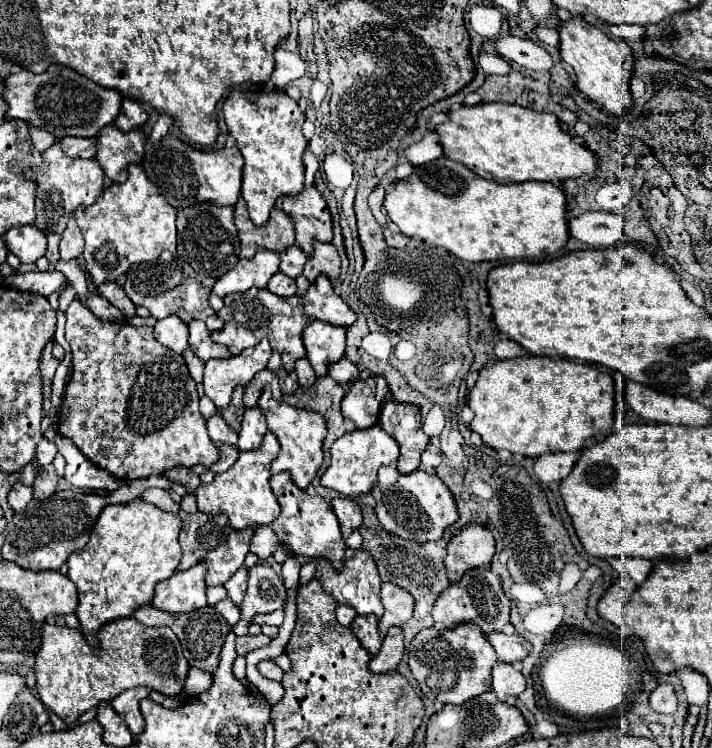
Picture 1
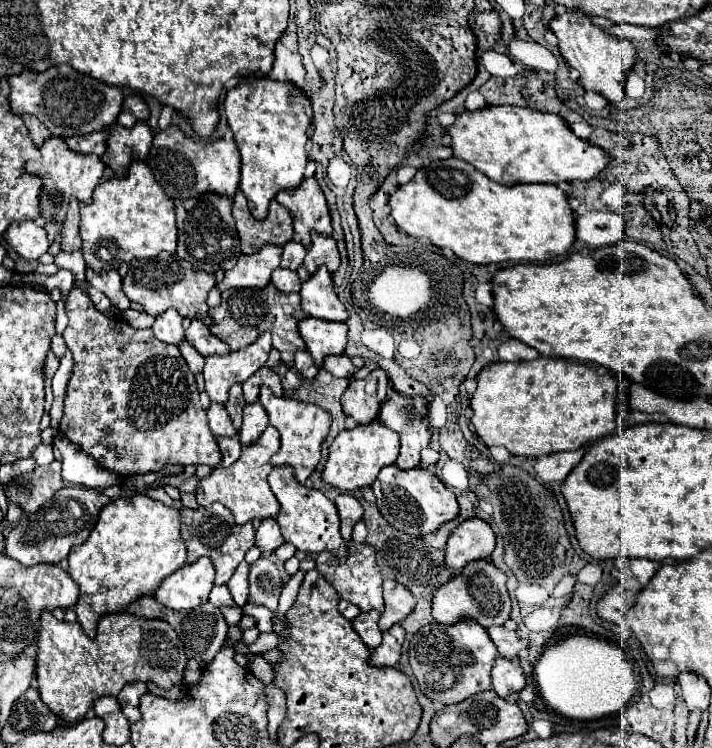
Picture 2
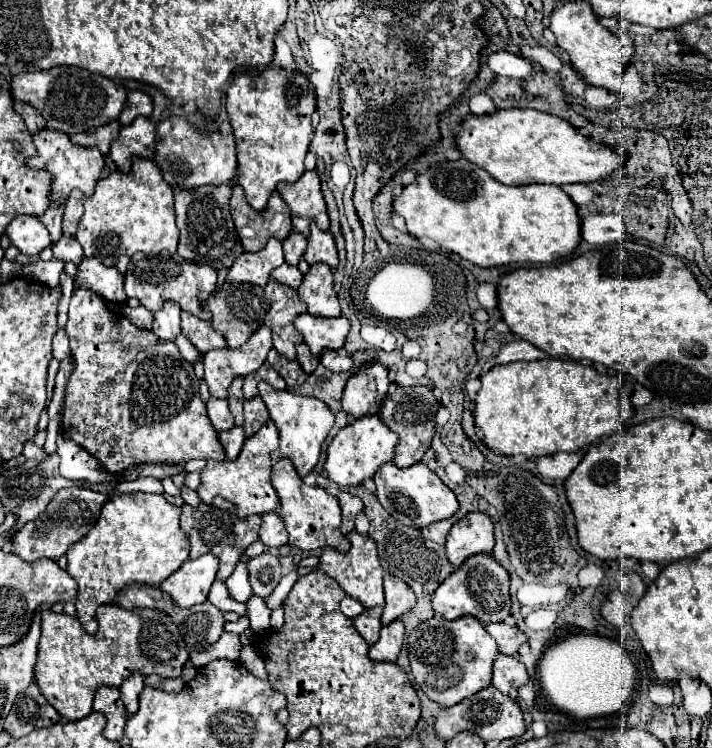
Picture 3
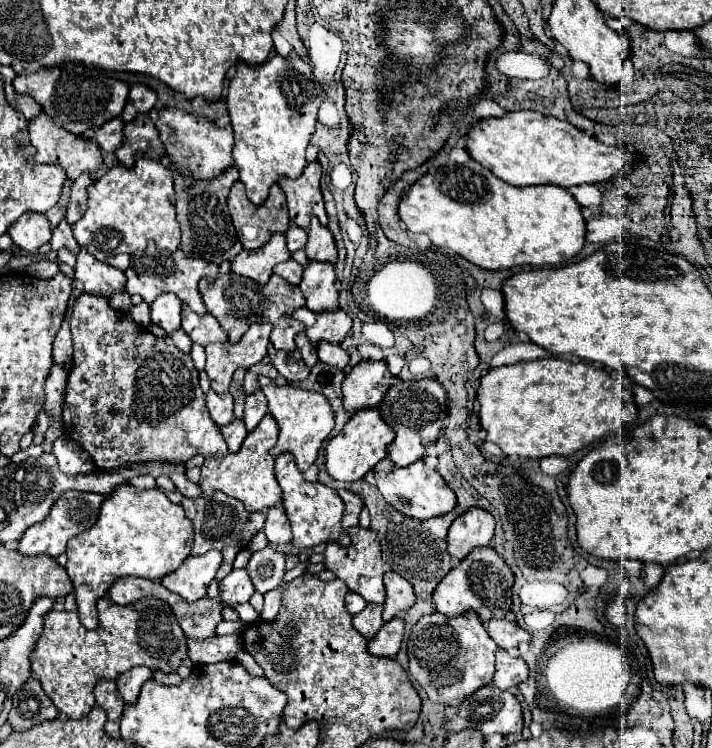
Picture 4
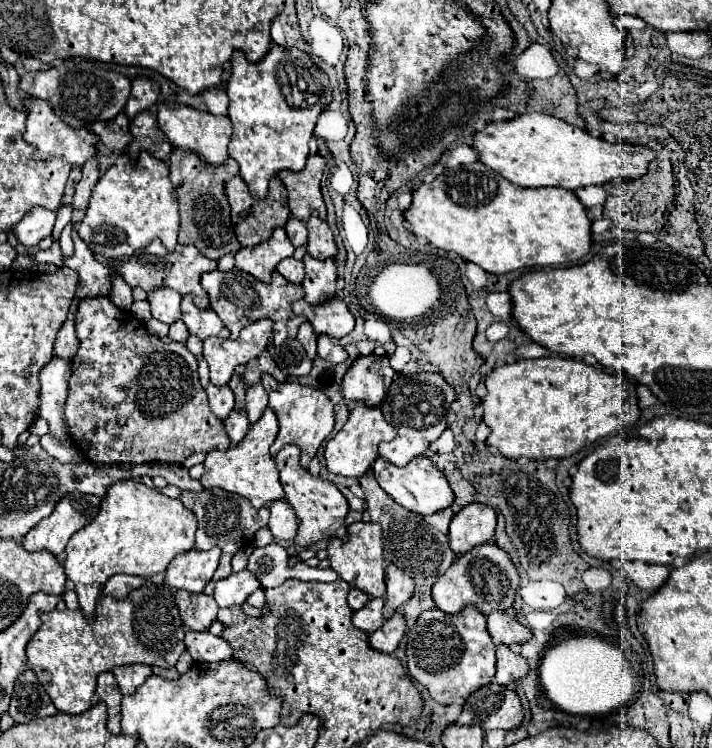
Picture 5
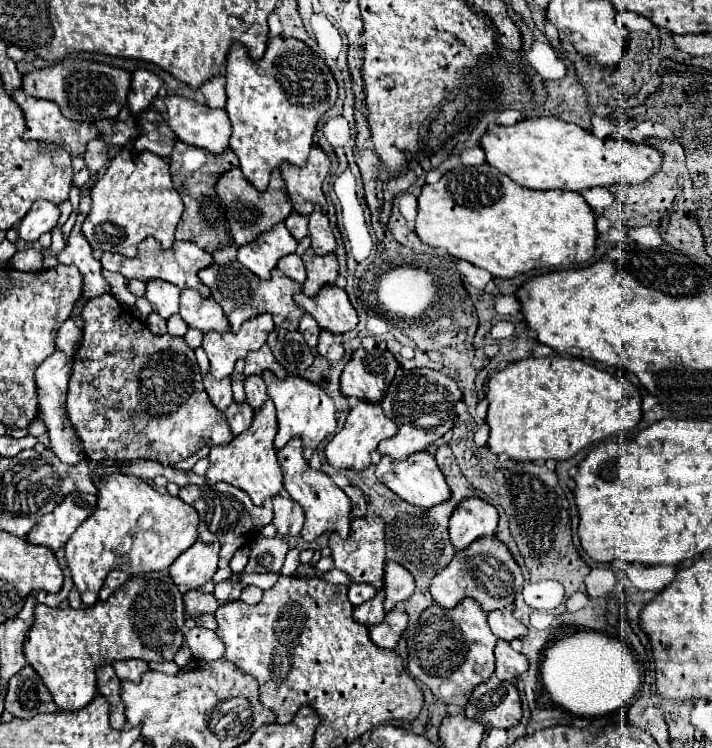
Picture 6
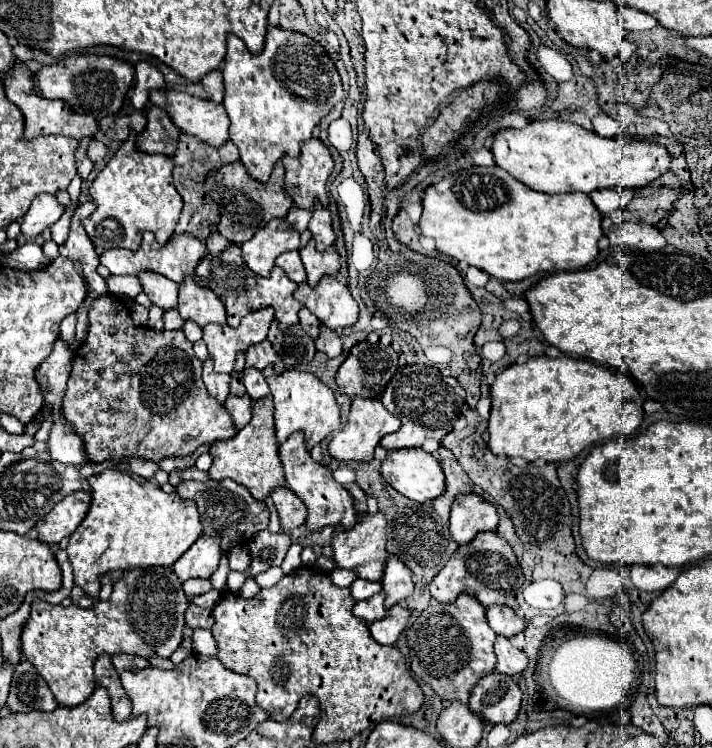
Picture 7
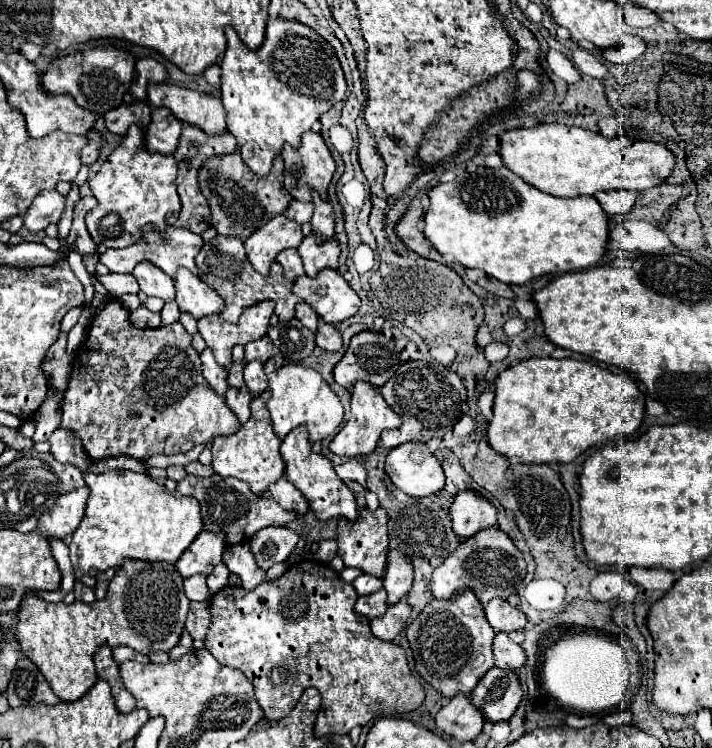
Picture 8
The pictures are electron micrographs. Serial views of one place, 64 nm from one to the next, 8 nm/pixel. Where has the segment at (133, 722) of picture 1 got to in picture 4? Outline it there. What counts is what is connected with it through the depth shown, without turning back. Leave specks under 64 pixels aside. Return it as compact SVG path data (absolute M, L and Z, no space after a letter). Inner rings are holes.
M138 666L138 668L132 668L132 670L124 672L124 674L120 674L116 678L116 684L118 684L118 690L120 690L122 698L126 702L132 702L132 700L138 698L138 692L140 692L142 684L146 680L150 680L150 678L152 678L152 670L144 668L144 666Z

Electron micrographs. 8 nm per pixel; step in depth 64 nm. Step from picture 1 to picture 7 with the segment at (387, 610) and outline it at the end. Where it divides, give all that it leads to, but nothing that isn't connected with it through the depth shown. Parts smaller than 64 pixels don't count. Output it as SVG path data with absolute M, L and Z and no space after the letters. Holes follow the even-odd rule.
M388 556L386 562L386 570L384 570L384 578L382 578L382 586L386 592L386 608L392 608L394 604L406 600L412 590L414 590L414 580L412 580L412 570L402 564L402 560L398 556Z

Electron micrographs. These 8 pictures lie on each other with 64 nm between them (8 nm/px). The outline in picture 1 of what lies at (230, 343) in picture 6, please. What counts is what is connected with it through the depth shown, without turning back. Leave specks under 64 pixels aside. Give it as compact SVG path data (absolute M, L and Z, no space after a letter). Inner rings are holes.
M260 340L256 346L240 352L238 356L230 356L228 360L208 360L204 370L206 396L216 404L216 408L226 408L234 386L246 386L256 372L266 368L270 354L270 342Z

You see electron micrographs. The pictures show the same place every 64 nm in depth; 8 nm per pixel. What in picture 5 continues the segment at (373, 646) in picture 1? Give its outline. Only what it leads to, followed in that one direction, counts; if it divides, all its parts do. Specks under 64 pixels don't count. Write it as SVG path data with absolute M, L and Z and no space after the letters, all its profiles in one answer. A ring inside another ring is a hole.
M370 598L368 604L364 608L360 608L360 612L354 612L352 624L356 624L364 632L374 632L384 622L382 606L384 606L382 598Z

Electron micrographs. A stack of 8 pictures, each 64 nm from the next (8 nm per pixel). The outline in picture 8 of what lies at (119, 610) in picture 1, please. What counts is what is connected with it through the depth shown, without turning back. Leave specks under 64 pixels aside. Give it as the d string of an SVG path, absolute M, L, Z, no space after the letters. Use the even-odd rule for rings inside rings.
M58 428L52 434L52 454L58 462L68 462L84 470L84 480L90 488L86 514L72 534L70 560L80 582L94 588L96 572L122 566L124 558L150 562L176 562L180 554L202 532L202 516L198 500L168 492L148 474L132 470L110 470L95 474L90 470L90 456L82 450L82 442L68 430Z

